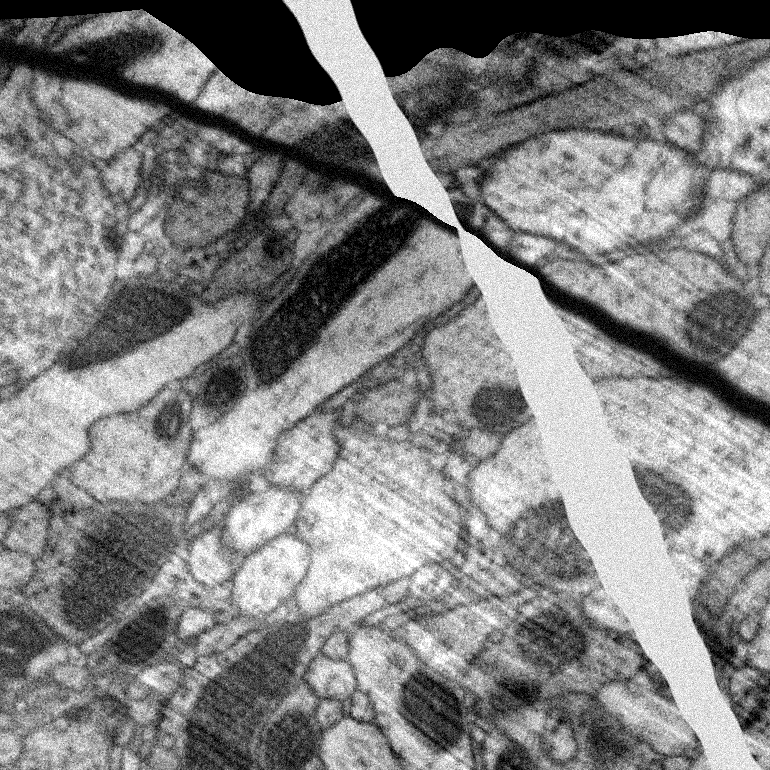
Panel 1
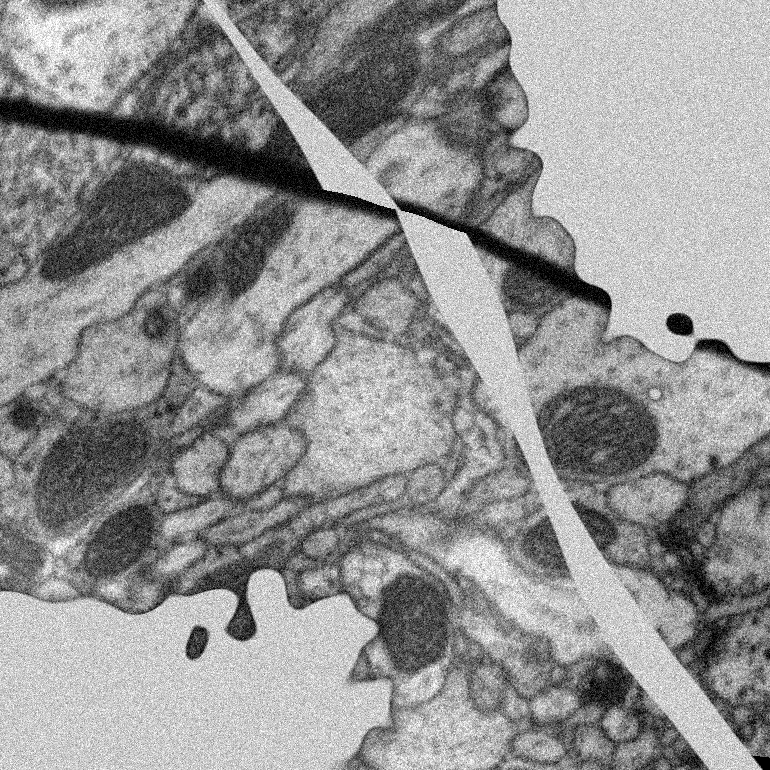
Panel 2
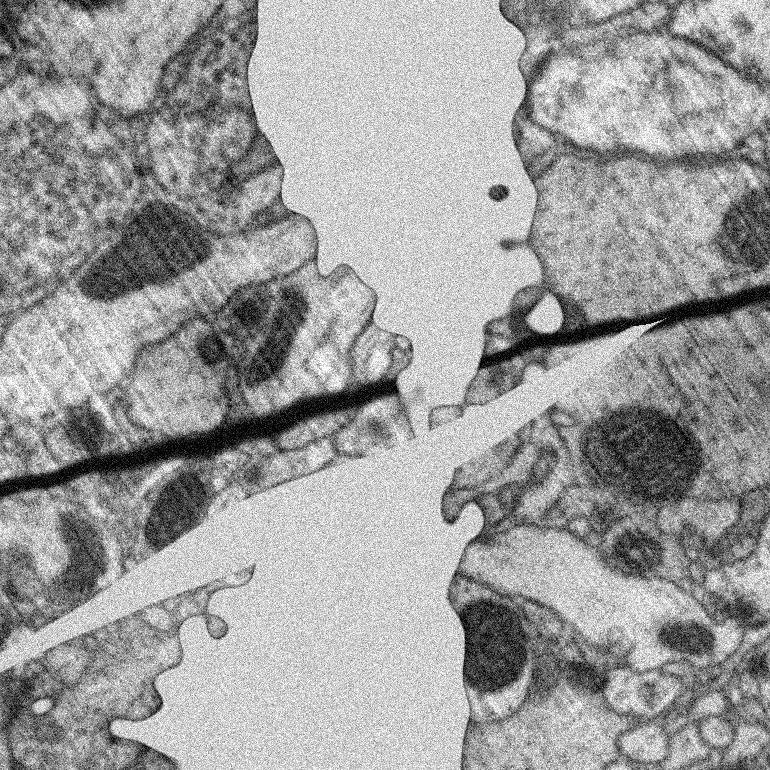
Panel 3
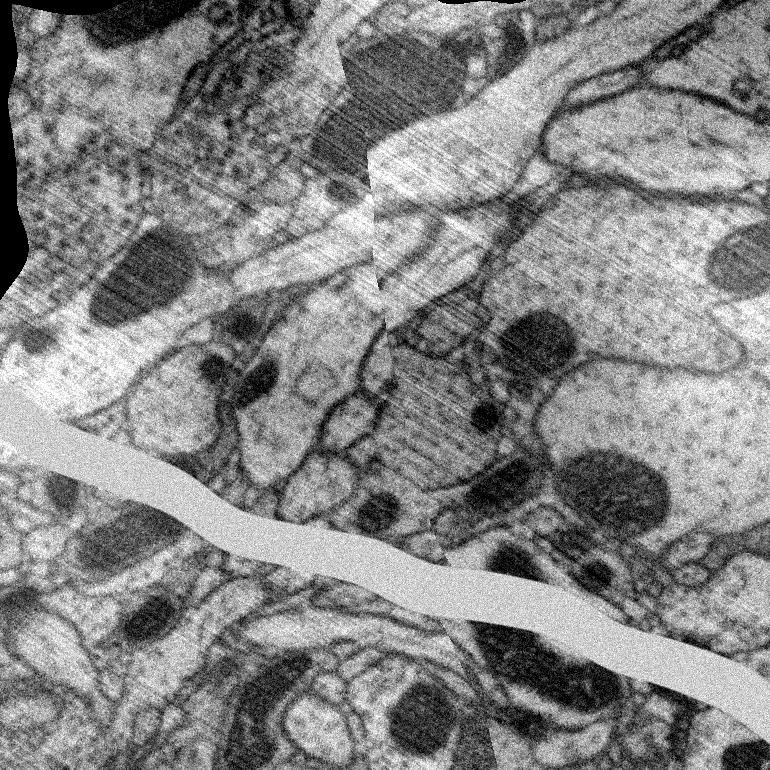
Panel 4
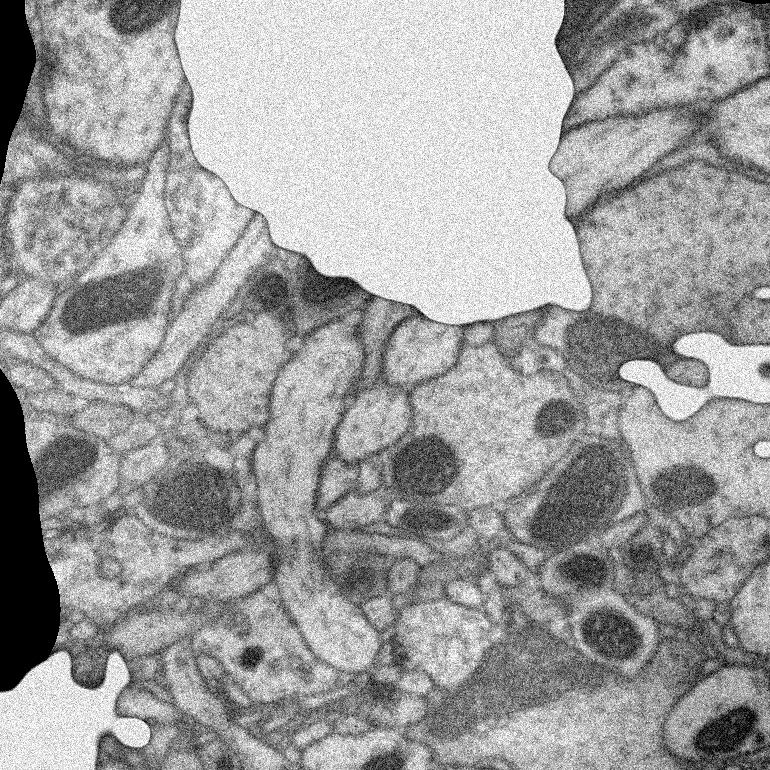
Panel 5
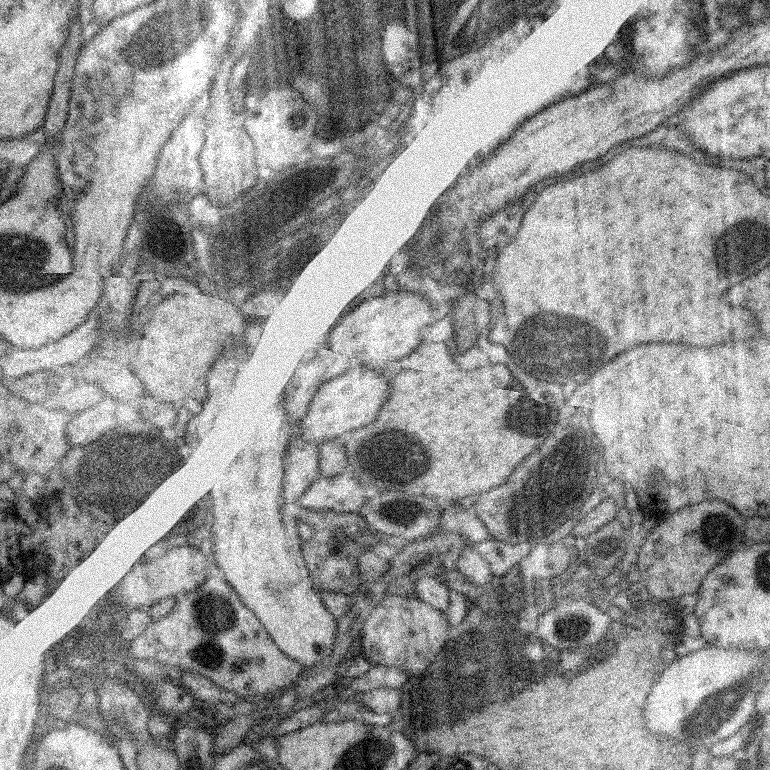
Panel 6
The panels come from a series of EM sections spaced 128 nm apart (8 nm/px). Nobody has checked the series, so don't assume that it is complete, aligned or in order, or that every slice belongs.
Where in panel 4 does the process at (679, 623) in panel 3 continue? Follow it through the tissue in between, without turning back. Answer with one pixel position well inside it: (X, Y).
(553, 676)

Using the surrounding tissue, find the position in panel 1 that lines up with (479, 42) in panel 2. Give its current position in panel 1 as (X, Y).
(487, 143)

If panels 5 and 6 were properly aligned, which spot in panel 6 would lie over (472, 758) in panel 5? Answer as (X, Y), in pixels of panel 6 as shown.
(440, 752)

